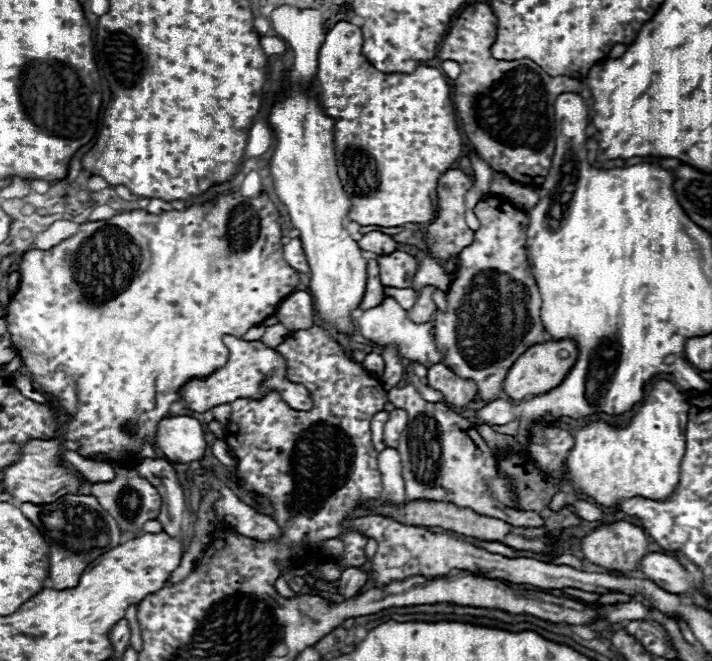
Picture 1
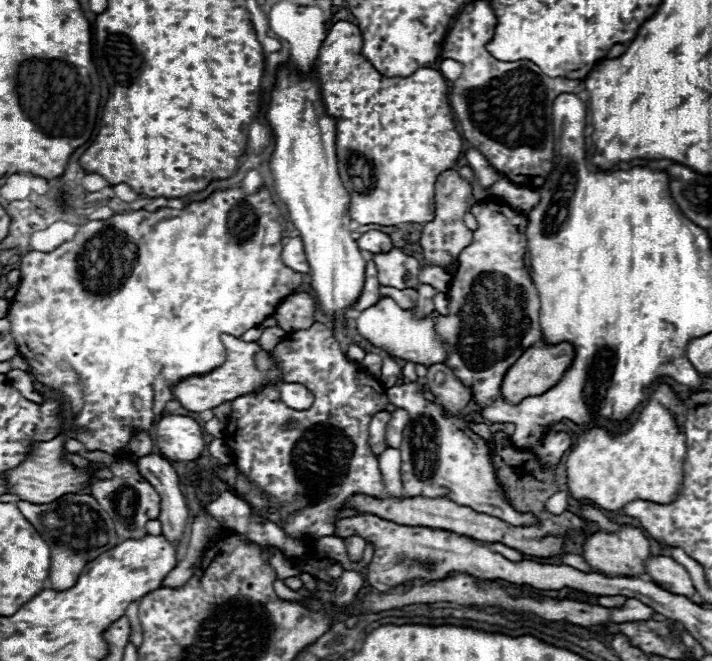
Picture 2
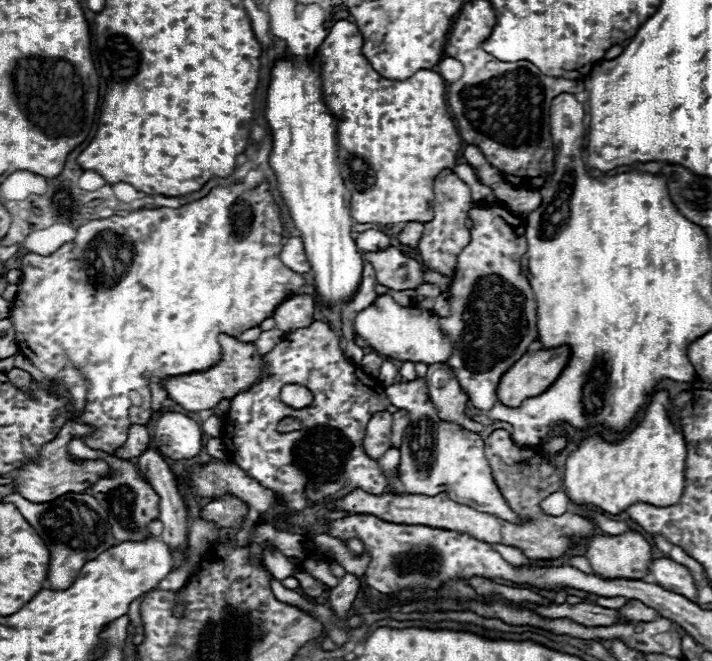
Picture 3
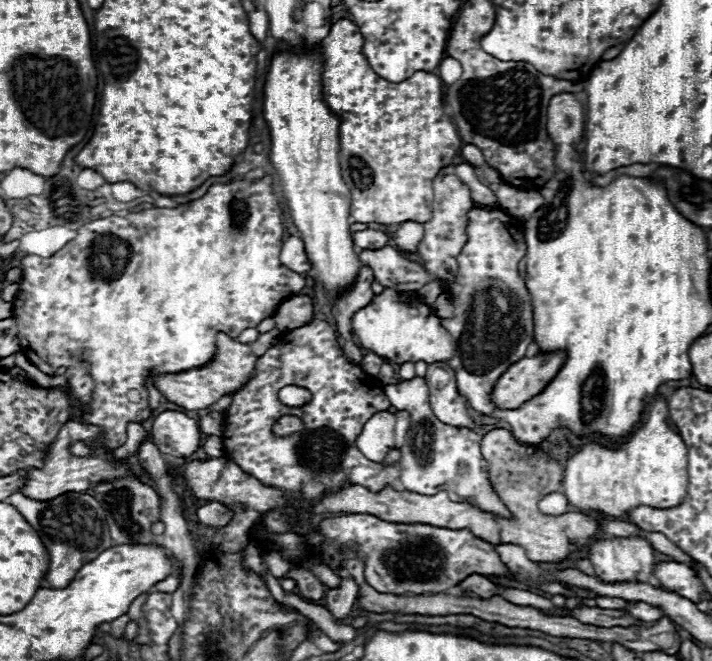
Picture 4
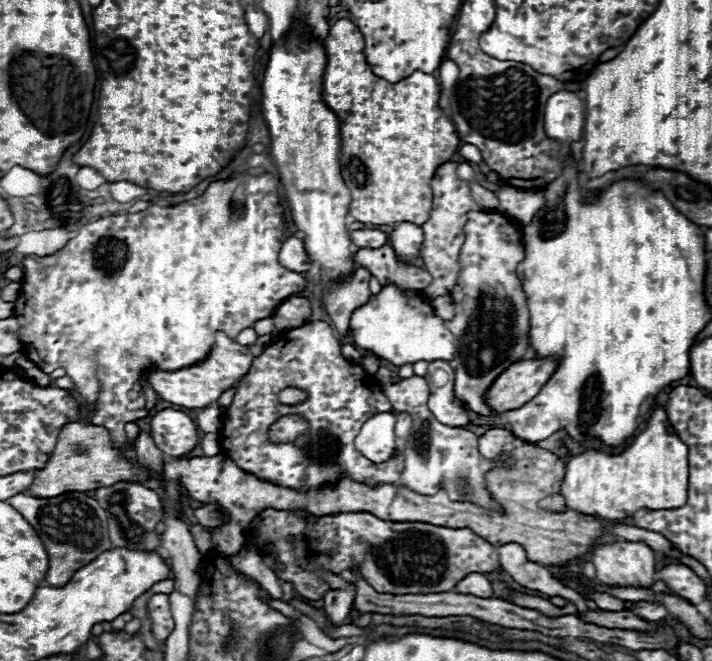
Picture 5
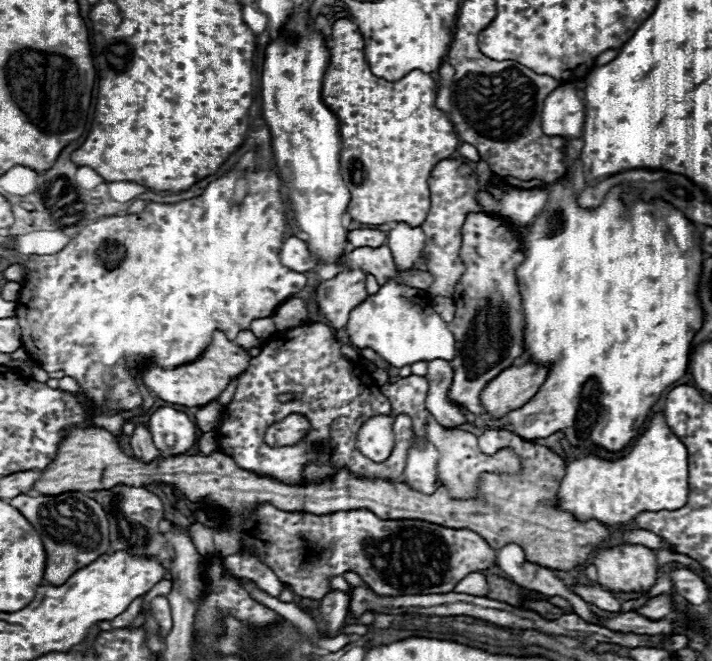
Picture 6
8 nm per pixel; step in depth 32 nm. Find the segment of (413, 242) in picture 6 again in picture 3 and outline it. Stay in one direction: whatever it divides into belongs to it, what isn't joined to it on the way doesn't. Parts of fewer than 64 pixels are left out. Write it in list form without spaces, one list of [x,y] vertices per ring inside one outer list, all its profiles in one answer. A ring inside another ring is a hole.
[[[408,222],[408,224],[404,226],[404,230],[398,234],[398,242],[400,242],[402,246],[416,248],[418,242],[420,242],[420,238],[422,238],[422,230],[424,230],[424,226],[422,226],[420,222]]]

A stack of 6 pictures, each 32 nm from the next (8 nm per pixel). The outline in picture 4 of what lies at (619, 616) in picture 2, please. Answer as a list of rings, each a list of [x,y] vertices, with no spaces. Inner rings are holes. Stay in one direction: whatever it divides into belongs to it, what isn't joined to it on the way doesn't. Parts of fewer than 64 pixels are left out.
[[[628,602],[628,606],[624,610],[630,612],[634,618],[644,620],[644,622],[656,622],[656,620],[660,620],[664,616],[664,610],[662,608],[650,606],[646,602]]]

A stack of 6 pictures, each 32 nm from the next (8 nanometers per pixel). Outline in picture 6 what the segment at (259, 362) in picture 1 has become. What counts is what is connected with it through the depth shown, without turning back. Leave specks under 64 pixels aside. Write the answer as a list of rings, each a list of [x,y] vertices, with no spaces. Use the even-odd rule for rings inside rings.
[[[214,330],[212,342],[202,352],[202,356],[198,356],[194,362],[182,364],[178,368],[162,368],[158,364],[146,364],[144,370],[138,370],[138,376],[142,376],[144,386],[150,392],[154,392],[158,398],[166,402],[182,404],[182,406],[204,406],[210,400],[218,398],[220,392],[228,386],[228,382],[234,376],[240,376],[248,368],[248,362],[250,356],[244,348],[236,346],[220,330]]]

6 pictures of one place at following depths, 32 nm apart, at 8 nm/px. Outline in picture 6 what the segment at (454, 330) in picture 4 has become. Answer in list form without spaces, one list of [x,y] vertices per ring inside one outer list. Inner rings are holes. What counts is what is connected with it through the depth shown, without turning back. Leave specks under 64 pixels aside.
[[[472,212],[464,220],[462,228],[462,246],[460,246],[460,258],[466,264],[466,272],[458,280],[454,288],[454,304],[456,304],[456,318],[448,324],[450,332],[456,336],[456,348],[458,354],[450,362],[454,370],[452,388],[448,390],[448,400],[452,404],[460,404],[460,408],[466,408],[474,414],[484,414],[484,408],[480,404],[480,392],[482,388],[496,378],[502,370],[510,368],[514,358],[524,354],[524,316],[522,316],[522,300],[518,294],[516,284],[516,268],[524,262],[522,244],[512,236],[510,226],[502,218],[490,218],[484,212]]]

